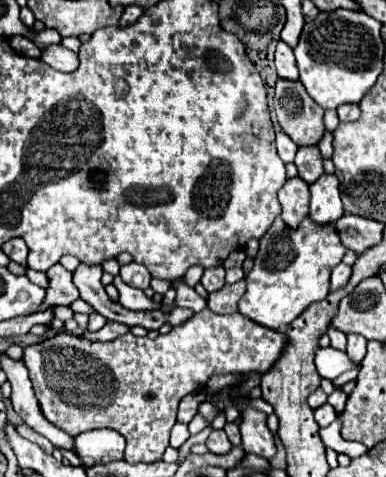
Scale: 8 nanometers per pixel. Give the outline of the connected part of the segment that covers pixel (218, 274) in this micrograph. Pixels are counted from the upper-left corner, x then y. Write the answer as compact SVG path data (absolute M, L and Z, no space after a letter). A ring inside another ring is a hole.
M217 267L217 269L207 269L201 277L201 285L205 287L209 293L221 289L225 285L225 269Z

